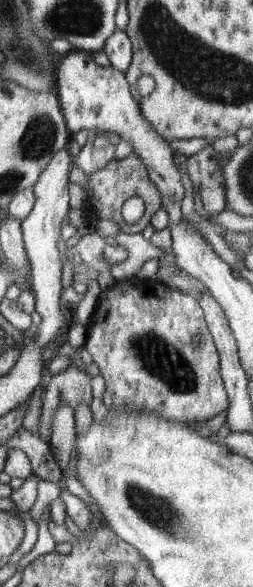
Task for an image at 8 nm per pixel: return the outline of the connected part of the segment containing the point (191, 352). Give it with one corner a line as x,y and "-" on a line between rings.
135,284
135,286
111,286
107,288
107,294
101,296
99,304
97,304
97,310
95,314
91,316
91,320
87,322
87,340
85,340
85,346
83,346
93,362
97,364
99,368
99,376
103,376
105,380
105,392
103,392
103,404
105,408
117,408
117,406
133,406
137,410
143,410
145,414
155,414
155,416
163,416
163,418
181,418
181,420
211,420
213,416
219,416
227,406
229,406
229,400
227,400
227,392
225,392
225,386
223,386
223,380
221,380
221,360
219,360
219,352
215,348
215,342
213,342
213,336
207,328
207,322
205,322
205,316
203,316
203,310
199,308
197,300
189,294
183,294
181,290
175,290
175,288
167,288
167,286
161,286
161,284

